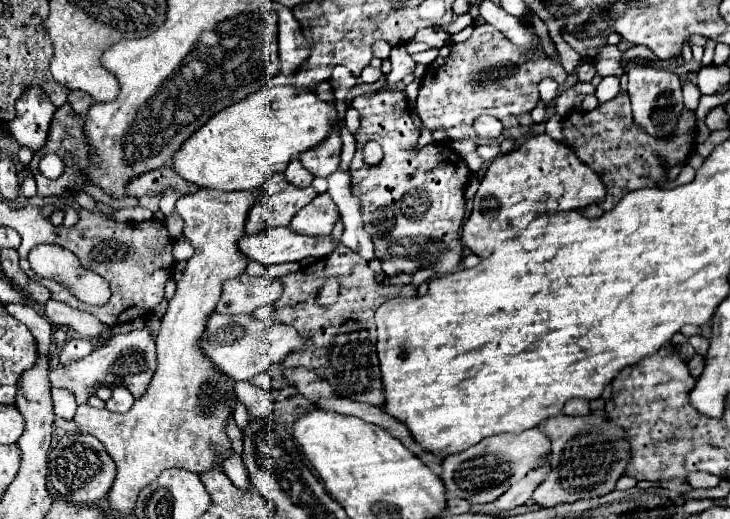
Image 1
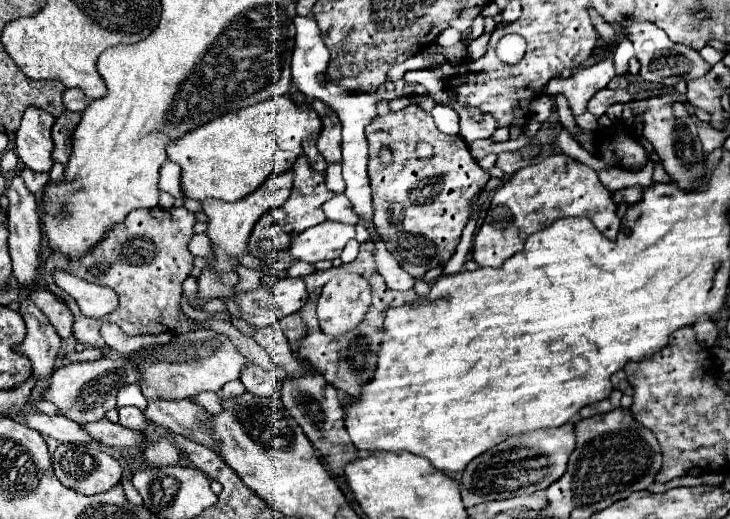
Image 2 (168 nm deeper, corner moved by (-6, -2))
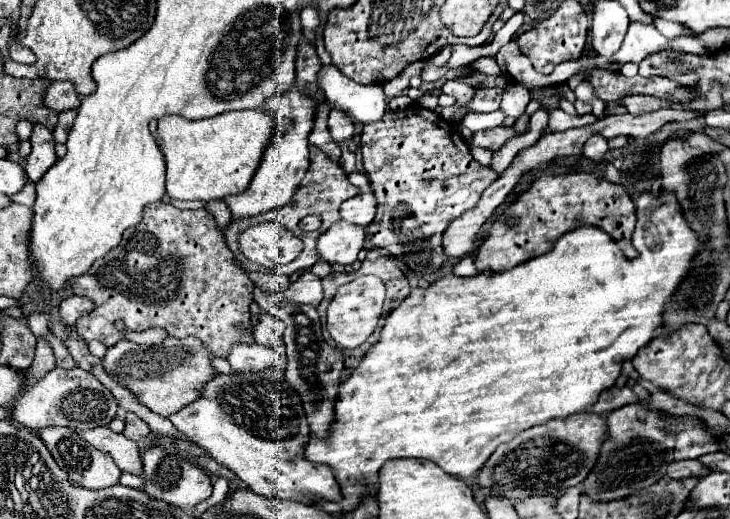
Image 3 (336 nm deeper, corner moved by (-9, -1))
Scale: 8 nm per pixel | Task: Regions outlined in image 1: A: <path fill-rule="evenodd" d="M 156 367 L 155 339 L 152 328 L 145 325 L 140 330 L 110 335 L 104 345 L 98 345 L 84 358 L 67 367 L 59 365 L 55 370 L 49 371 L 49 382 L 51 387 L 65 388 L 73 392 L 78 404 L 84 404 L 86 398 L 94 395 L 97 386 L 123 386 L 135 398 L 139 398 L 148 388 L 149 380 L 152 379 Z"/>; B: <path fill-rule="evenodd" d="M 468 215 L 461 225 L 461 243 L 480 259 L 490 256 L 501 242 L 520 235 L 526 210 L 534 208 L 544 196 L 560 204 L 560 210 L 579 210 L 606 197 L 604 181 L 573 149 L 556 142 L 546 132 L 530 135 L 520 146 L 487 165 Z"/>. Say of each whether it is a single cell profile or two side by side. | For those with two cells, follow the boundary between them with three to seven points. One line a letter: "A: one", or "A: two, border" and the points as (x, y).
A: one
B: one

